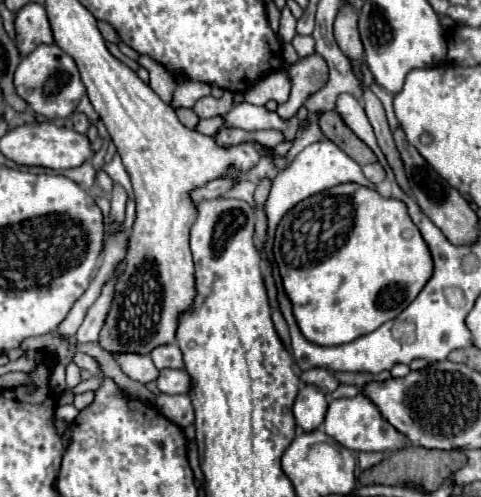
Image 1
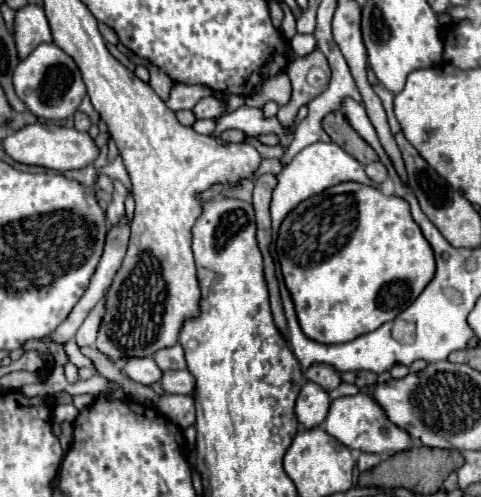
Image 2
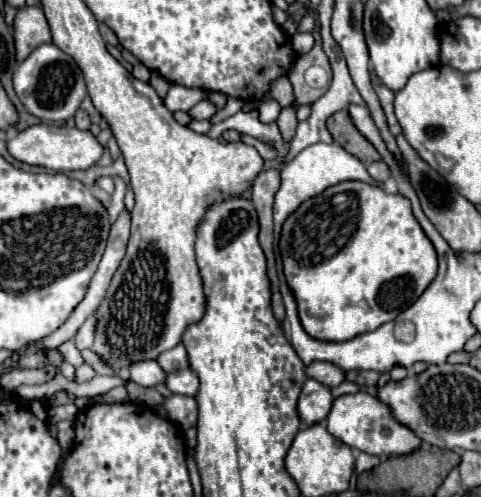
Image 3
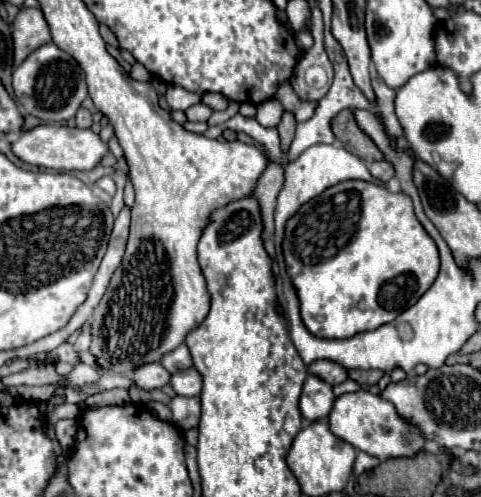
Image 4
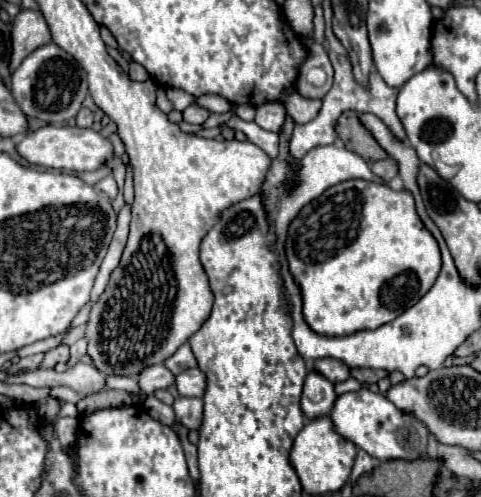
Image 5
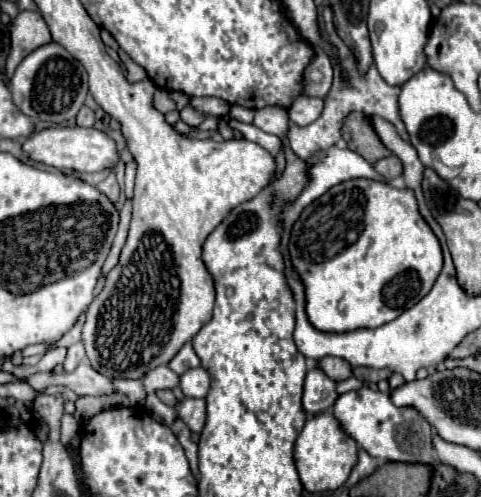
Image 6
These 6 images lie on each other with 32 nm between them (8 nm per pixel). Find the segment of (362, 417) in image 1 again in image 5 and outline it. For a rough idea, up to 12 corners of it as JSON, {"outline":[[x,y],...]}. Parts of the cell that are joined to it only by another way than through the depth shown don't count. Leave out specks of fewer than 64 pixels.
{"outline":[[384,394],[338,396],[336,430],[378,460],[428,458],[428,428]]}

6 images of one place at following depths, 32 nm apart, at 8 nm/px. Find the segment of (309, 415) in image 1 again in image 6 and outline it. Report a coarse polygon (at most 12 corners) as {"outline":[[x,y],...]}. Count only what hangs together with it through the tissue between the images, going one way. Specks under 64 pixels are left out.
{"outline":[[320,366],[306,374],[304,410],[314,416],[336,402],[336,382]]}

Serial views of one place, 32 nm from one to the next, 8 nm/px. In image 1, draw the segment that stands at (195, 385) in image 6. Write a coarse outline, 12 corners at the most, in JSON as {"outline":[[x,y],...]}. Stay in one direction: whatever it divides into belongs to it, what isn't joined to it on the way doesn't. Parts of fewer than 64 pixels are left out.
{"outline":[[162,370],[158,388],[164,394],[188,394],[186,370]]}

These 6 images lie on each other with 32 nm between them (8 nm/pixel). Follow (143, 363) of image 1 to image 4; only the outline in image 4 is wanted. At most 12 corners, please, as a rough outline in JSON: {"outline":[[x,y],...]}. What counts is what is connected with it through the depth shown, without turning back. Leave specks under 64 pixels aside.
{"outline":[[162,364],[136,368],[134,382],[142,390],[162,388],[170,372]]}

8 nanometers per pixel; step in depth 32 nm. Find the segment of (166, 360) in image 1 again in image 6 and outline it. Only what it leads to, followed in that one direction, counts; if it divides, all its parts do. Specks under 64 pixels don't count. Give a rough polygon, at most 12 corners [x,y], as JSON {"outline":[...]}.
{"outline":[[192,342],[168,364],[176,374],[200,366],[200,358]]}

